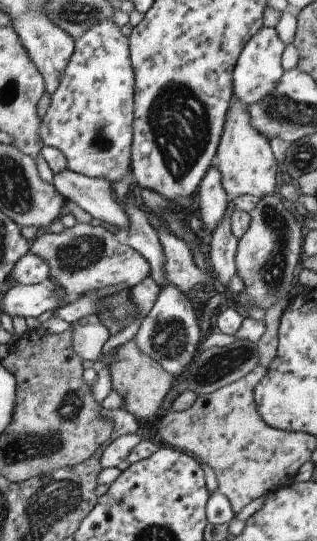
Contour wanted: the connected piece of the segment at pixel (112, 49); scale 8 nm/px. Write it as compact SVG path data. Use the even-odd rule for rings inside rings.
M101 19L75 38L75 51L65 67L59 85L50 95L49 107L39 118L39 137L43 146L51 146L65 156L67 168L75 173L118 182L128 171L132 142L133 70L129 48L121 28L111 20Z

